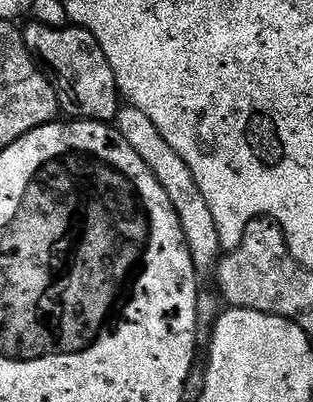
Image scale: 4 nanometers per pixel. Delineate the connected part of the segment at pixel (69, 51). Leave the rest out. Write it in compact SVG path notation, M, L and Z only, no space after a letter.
M27 22L22 36L28 53L58 93L58 106L67 116L78 121L113 124L120 110L120 96L112 65L100 49L100 41L82 27L67 25L49 27L43 23Z

